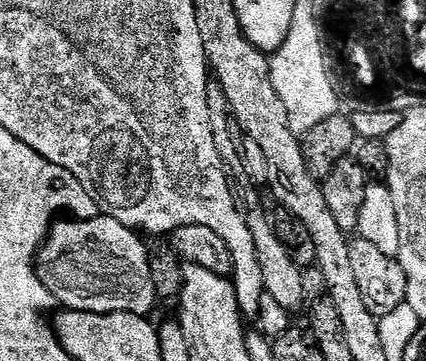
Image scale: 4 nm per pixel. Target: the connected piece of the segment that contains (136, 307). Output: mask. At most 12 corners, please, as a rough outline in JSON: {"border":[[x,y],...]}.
{"border":[[99,216],[55,221],[36,269],[59,307],[146,316],[146,242]]}

